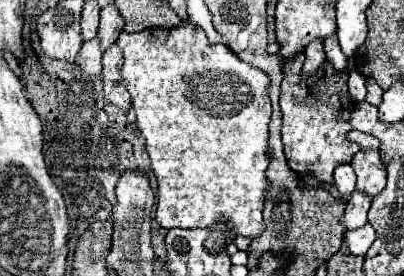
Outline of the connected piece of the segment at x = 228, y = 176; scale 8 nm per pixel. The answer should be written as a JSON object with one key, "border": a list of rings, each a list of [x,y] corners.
{"border":[[[181,23],[177,27],[171,29],[145,29],[141,33],[121,33],[117,39],[117,45],[123,51],[125,63],[121,69],[123,79],[127,81],[127,89],[131,93],[131,103],[133,103],[133,111],[135,111],[135,123],[139,133],[145,137],[145,145],[147,145],[147,153],[151,159],[151,171],[155,173],[157,181],[159,181],[159,191],[157,191],[157,211],[155,217],[159,221],[161,227],[165,229],[173,229],[173,227],[209,227],[215,221],[225,221],[227,227],[231,229],[231,235],[243,235],[243,237],[259,237],[265,223],[263,223],[263,201],[265,201],[265,189],[267,189],[267,179],[265,179],[265,169],[269,165],[269,157],[265,155],[265,147],[267,147],[267,139],[269,139],[269,119],[271,119],[271,103],[269,103],[269,95],[267,95],[267,85],[269,85],[269,77],[249,65],[243,63],[227,45],[207,45],[207,35],[205,31],[201,31],[201,27],[193,27],[193,23]]]}

